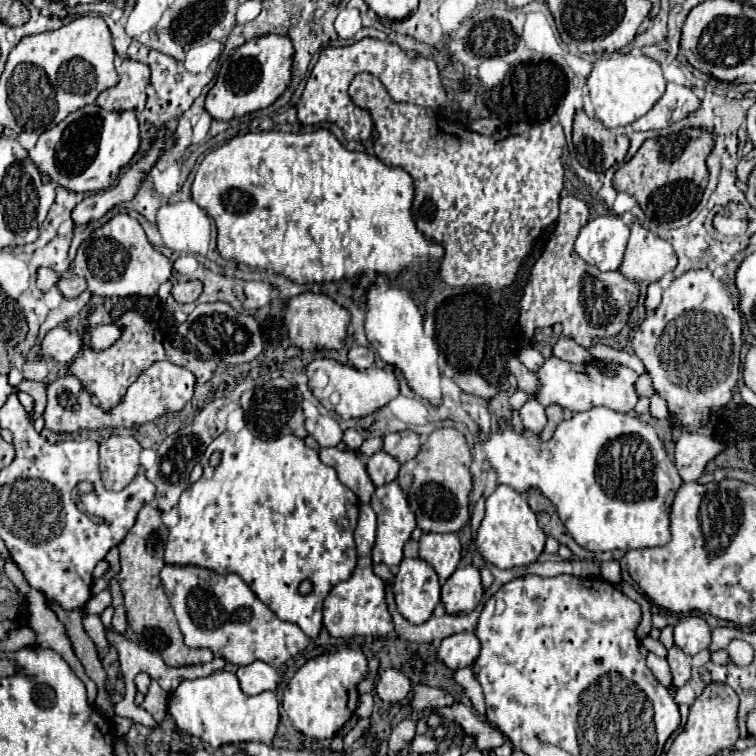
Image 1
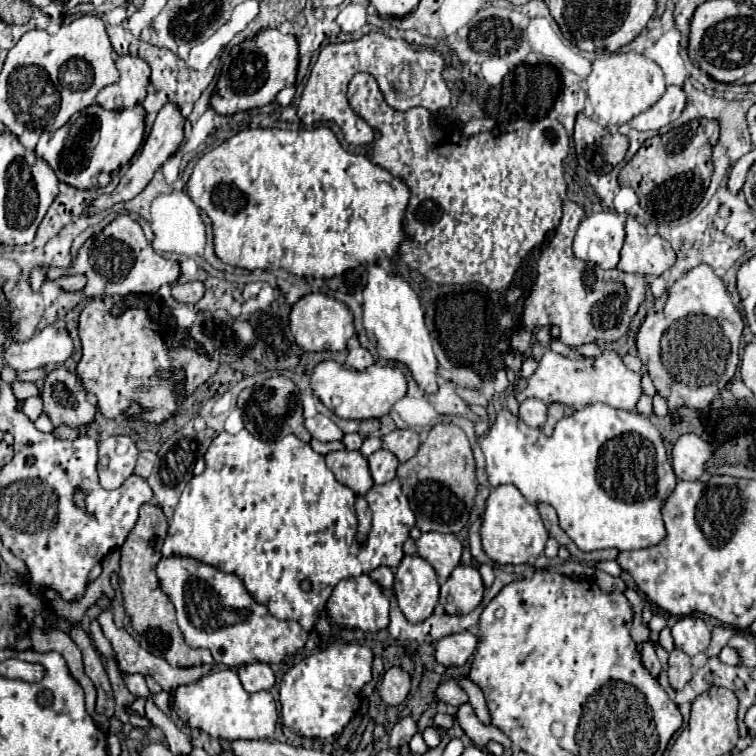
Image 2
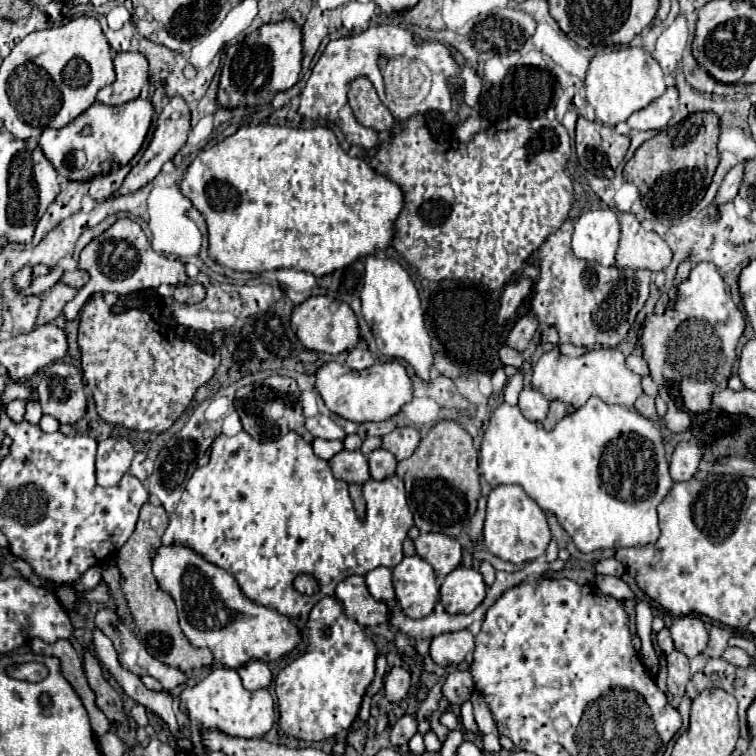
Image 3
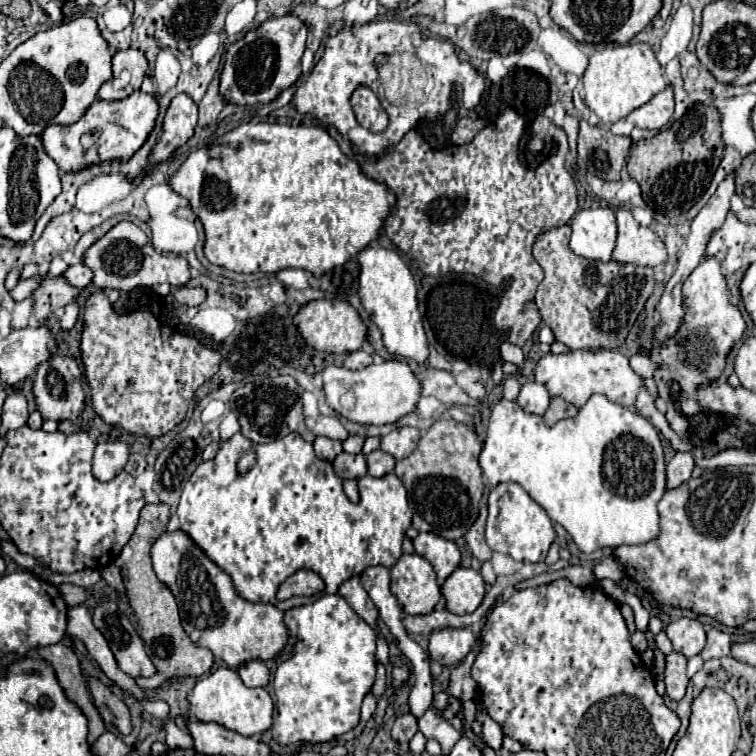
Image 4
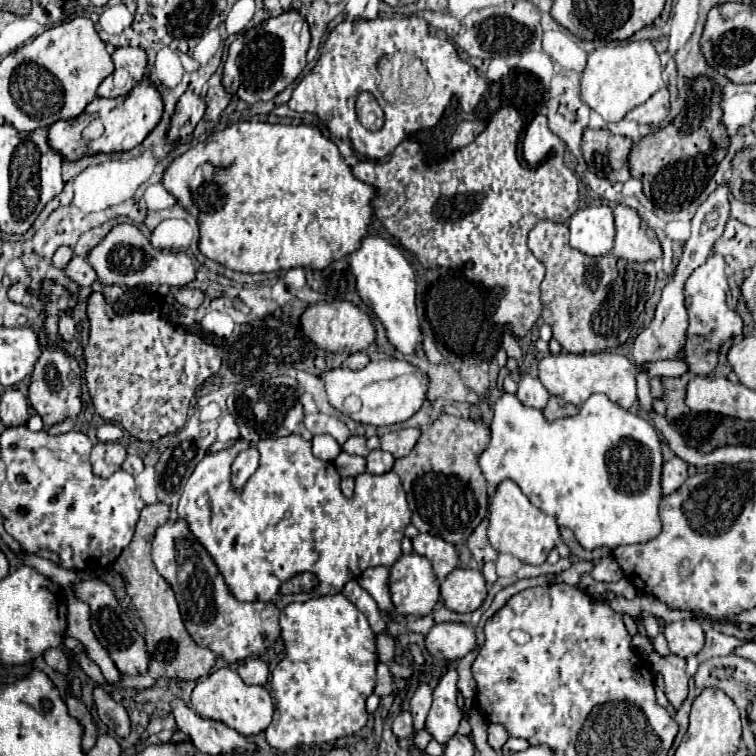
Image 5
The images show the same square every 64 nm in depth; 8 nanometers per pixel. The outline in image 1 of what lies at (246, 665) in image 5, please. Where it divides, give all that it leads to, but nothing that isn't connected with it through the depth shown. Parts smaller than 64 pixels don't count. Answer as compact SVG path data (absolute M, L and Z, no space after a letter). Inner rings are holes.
M256 660L248 666L240 666L236 676L240 680L244 694L248 694L248 696L254 696L254 694L260 694L266 690L276 690L276 684L278 684L278 672L260 660Z

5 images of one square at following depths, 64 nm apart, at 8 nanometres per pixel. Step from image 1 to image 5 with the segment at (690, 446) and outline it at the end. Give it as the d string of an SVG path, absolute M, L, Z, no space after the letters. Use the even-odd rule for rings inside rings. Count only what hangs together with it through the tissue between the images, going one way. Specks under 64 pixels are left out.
M676 456L672 460L668 460L662 466L662 480L660 480L662 496L678 490L686 478L688 478L688 464Z

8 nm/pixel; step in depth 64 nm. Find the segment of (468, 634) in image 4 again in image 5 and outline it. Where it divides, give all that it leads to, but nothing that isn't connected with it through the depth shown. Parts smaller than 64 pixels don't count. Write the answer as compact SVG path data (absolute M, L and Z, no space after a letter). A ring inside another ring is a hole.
M460 622L434 624L426 634L426 650L438 662L452 662L464 658L476 646L474 628Z

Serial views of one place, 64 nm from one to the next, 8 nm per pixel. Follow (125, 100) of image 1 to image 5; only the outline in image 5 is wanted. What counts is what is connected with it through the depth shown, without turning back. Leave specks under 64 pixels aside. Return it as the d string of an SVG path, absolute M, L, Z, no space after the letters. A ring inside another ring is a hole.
M116 48L112 54L114 60L114 74L110 74L98 88L98 96L102 98L116 98L126 96L146 74L146 52L142 48Z

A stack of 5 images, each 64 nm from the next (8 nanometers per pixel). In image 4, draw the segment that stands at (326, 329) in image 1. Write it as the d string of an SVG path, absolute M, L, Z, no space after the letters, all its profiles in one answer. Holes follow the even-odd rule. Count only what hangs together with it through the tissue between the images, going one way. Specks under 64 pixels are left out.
M314 300L300 308L300 312L294 316L296 326L304 340L320 350L320 352L332 352L332 354L344 354L344 352L356 352L366 342L368 328L362 322L360 314L348 304L346 300Z

